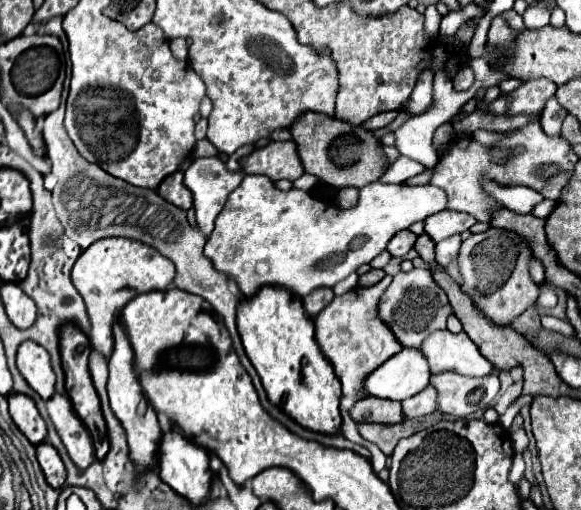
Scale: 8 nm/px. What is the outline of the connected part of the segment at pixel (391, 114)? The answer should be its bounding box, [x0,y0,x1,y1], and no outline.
[363,110,397,131]

